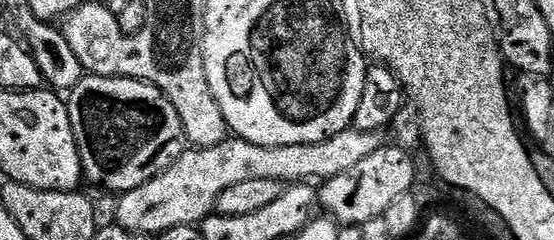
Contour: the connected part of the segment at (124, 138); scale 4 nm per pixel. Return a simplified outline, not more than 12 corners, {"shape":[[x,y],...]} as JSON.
{"shape":[[84,74],[66,103],[84,180],[115,194],[186,150],[162,89]]}

